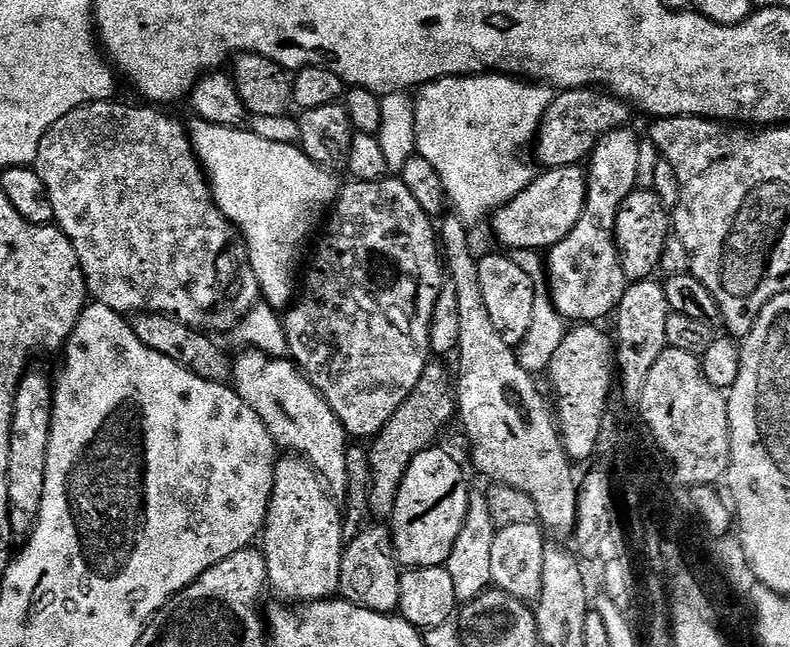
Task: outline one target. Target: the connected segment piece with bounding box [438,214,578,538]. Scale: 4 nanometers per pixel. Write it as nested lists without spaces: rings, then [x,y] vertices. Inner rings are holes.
[[[455,214],[445,215],[438,224],[442,264],[450,287],[457,292],[458,302],[456,352],[460,356],[460,385],[458,382],[454,388],[454,408],[468,435],[477,470],[489,476],[489,481],[505,484],[529,496],[536,507],[539,523],[549,533],[552,531],[556,536],[568,538],[576,526],[578,484],[576,480],[572,481],[573,465],[564,452],[557,421],[532,381],[535,380],[533,373],[519,366],[517,353],[502,342],[498,330],[494,330],[494,322],[490,322],[478,286],[478,260],[475,255],[472,257],[468,232],[469,225]]]

